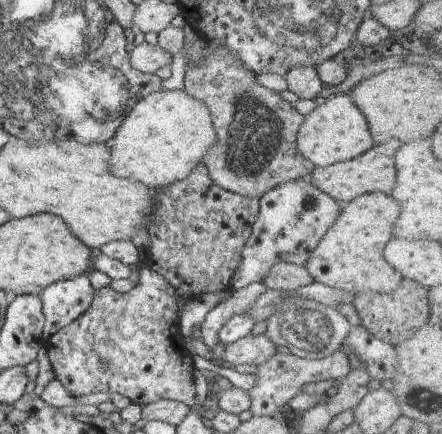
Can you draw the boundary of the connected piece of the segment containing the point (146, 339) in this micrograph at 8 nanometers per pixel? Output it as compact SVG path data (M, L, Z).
M143 265L139 268L139 283L129 292L119 293L109 286L95 290L90 308L44 341L55 378L75 397L108 391L141 406L168 399L198 408L193 377L195 367L179 329L179 302L182 299L168 279Z

